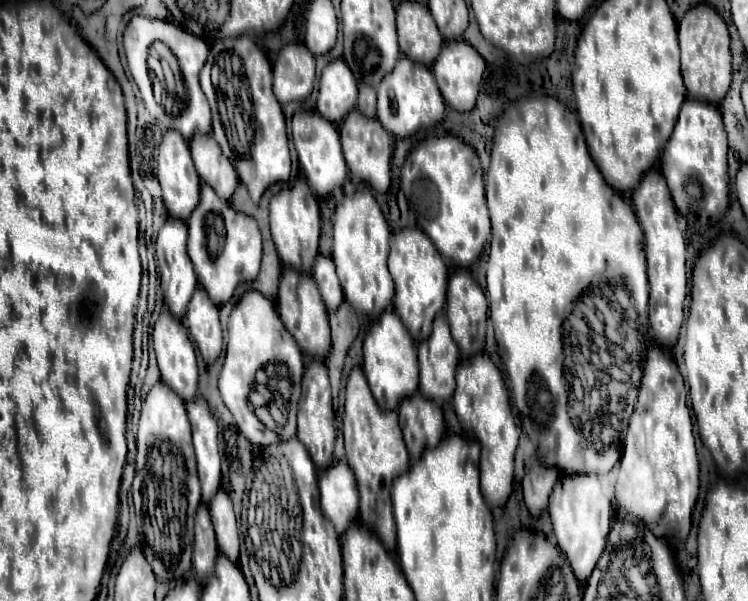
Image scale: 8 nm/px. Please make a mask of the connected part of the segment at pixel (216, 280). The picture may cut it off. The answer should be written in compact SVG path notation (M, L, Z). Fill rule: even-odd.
M202 186L200 206L188 220L188 256L194 264L200 286L216 306L222 306L232 298L238 284L252 282L256 278L262 258L260 230L252 218L234 212L228 202L216 198L208 186Z

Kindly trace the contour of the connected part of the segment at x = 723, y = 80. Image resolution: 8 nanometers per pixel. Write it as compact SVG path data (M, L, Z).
M698 4L690 8L678 26L680 56L682 56L682 78L690 98L700 98L708 104L720 104L730 88L732 64L730 64L730 34L720 14L708 6Z

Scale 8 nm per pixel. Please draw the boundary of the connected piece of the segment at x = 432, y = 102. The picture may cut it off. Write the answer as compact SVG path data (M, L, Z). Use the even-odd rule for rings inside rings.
M400 58L396 68L384 76L384 82L378 86L378 122L394 136L394 138L410 138L420 128L432 128L444 118L444 100L440 98L440 90L436 90L436 80L432 78L430 68L412 66L408 58Z

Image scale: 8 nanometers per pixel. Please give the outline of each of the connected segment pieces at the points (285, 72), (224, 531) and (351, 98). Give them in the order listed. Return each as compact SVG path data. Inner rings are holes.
M304 44L282 48L274 64L274 96L286 106L288 102L306 100L314 88L314 56Z
M218 490L216 498L212 498L212 506L208 506L210 510L210 518L214 524L214 532L216 532L216 542L218 542L218 550L228 556L230 562L238 562L238 524L236 524L236 516L232 510L232 502L228 498L228 494L224 490Z
M344 60L330 62L320 78L316 112L324 120L340 124L356 108L356 98L358 86L348 66L344 66Z

